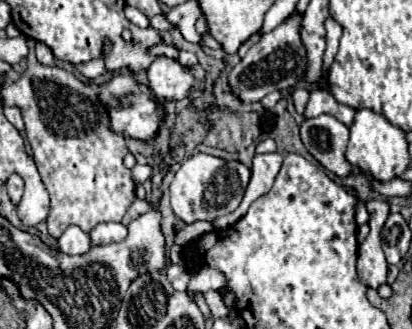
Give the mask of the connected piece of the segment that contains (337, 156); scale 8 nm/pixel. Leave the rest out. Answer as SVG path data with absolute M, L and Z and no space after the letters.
M321 114L317 118L309 118L301 124L301 142L307 148L307 152L331 174L335 174L337 178L345 178L349 174L363 174L363 170L359 170L357 166L349 164L345 150L347 150L347 138L349 138L349 128L345 124L341 124L337 118L329 116L329 114Z

